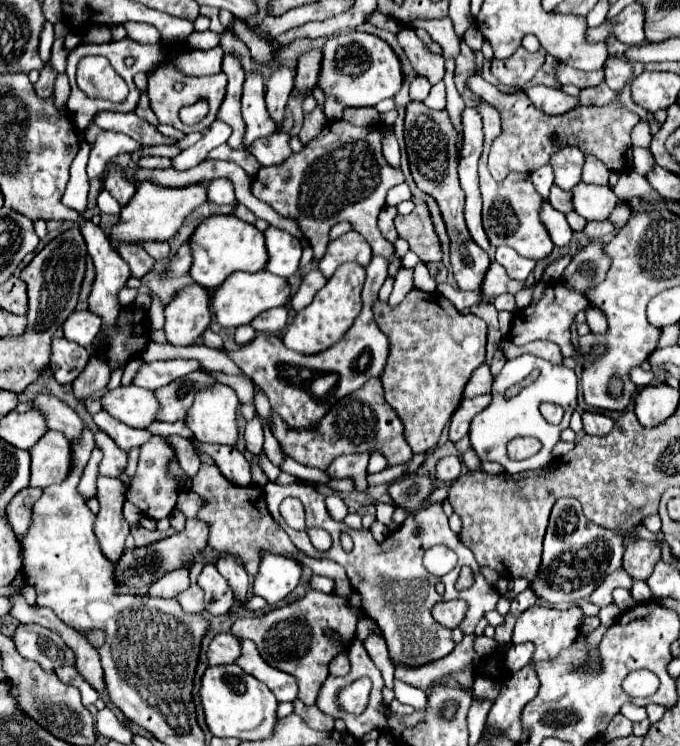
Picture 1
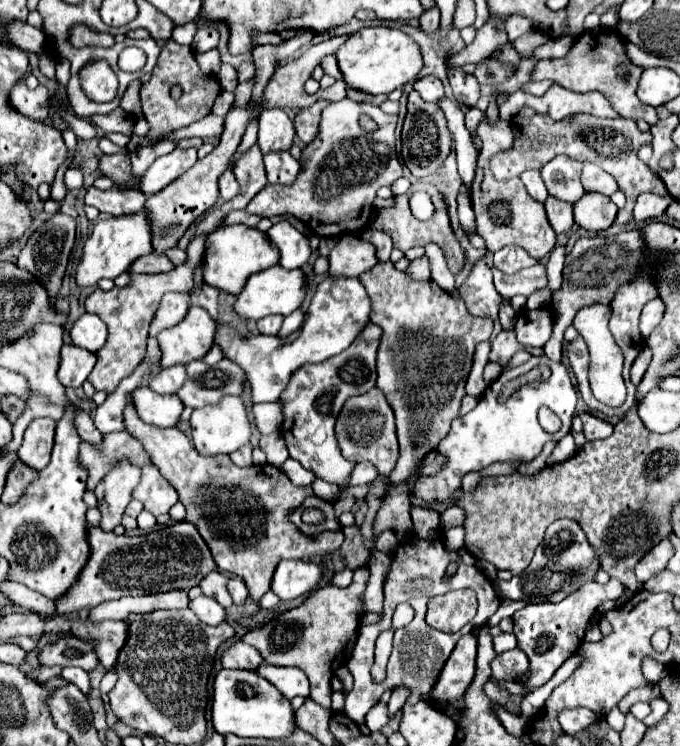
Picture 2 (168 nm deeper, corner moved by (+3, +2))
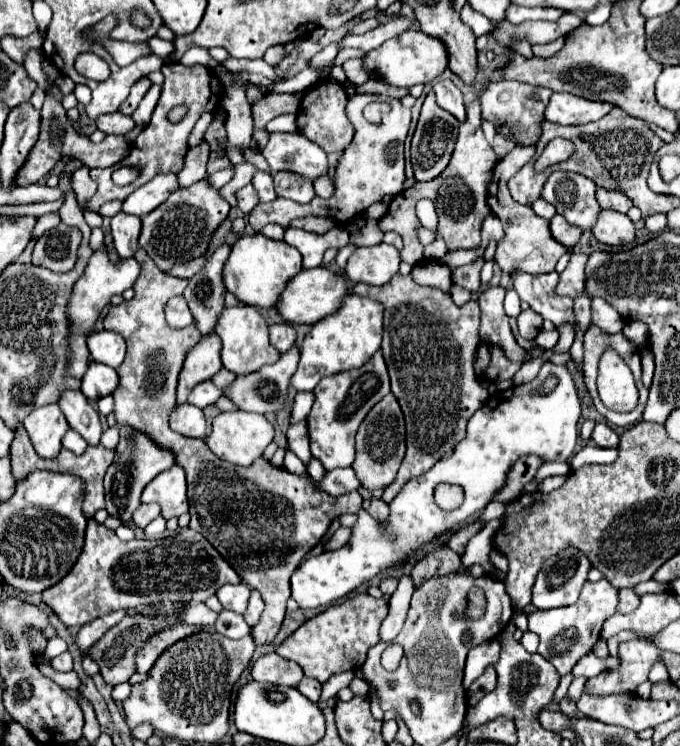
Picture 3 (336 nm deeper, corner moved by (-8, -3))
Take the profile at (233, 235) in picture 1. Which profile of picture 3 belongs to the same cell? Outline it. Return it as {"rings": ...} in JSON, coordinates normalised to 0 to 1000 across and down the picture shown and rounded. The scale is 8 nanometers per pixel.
{"rings":[[[382,312],[376,315],[353,315],[341,331],[341,339],[329,358],[329,379],[338,393],[344,393],[353,403],[374,412],[406,412],[412,393],[421,379],[444,363],[444,345],[438,334],[418,323],[394,320]]]}

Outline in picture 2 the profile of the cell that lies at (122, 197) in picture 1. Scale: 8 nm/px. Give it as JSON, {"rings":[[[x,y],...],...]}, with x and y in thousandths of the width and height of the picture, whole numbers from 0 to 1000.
{"rings":[[[166,249],[149,260],[125,260],[125,273],[140,276],[146,284],[178,290],[178,287],[196,287],[210,282],[213,265],[216,263],[207,255],[199,255],[199,252],[178,255]]]}

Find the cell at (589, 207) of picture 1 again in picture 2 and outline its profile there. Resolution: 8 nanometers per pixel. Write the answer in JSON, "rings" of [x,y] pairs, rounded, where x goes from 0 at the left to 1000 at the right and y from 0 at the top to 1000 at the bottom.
{"rings":[[[863,257],[843,276],[843,287],[846,287],[846,298],[854,306],[869,308],[869,311],[881,311],[881,308],[890,308],[901,300],[904,287],[907,287],[907,276],[899,273],[899,265],[884,263],[881,257]]]}

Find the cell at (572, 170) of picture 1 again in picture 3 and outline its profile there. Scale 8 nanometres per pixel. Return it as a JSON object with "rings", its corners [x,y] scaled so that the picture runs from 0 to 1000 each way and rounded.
{"rings":[[[815,229],[794,261],[818,277],[818,283],[853,307],[871,307],[882,286],[876,269],[876,248],[865,237],[838,229]]]}

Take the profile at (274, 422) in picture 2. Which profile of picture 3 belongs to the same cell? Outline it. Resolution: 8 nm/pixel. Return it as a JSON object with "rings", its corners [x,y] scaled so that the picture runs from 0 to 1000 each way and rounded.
{"rings":[[[438,527],[432,532],[432,540],[429,540],[426,567],[438,567],[441,562],[447,562],[456,554],[459,540],[462,540],[462,527]]]}

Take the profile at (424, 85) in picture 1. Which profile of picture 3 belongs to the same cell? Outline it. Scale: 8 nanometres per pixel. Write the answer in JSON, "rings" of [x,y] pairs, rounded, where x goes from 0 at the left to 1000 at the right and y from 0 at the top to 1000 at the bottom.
{"rings":[[[650,106],[650,109],[638,111],[638,125],[641,125],[641,135],[650,146],[665,151],[674,162],[685,160],[685,146],[679,138],[679,122],[662,106]]]}

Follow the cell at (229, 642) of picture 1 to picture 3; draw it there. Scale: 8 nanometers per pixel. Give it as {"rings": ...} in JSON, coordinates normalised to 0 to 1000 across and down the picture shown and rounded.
{"rings":[[[400,873],[400,875],[385,878],[374,886],[371,908],[374,908],[374,913],[385,913],[385,916],[435,921],[435,916],[444,913],[447,899],[441,897],[438,889],[424,886]]]}

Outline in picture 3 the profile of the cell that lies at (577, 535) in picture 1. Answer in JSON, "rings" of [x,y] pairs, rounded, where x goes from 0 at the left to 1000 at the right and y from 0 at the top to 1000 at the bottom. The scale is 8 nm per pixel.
{"rings":[[[832,736],[818,744],[824,752],[803,752],[782,790],[782,811],[815,816],[847,808],[868,765],[868,752],[850,736]]]}

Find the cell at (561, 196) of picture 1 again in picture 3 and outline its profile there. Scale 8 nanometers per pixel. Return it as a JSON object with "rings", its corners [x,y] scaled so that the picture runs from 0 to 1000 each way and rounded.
{"rings":[[[815,288],[812,291],[812,296],[809,296],[809,312],[812,312],[812,318],[821,326],[826,326],[835,334],[841,334],[850,326],[853,315],[856,315],[856,310],[850,304],[838,302],[826,288]]]}

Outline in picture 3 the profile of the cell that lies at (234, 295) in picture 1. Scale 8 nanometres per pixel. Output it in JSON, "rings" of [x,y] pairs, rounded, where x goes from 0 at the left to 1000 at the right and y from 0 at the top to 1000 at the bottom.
{"rings":[[[465,358],[465,361],[447,361],[441,363],[441,371],[432,371],[424,385],[415,390],[412,403],[406,409],[409,420],[418,425],[424,433],[444,433],[444,436],[462,436],[465,430],[476,428],[479,422],[494,420],[506,398],[512,395],[512,379],[506,369],[491,366],[479,358]]]}

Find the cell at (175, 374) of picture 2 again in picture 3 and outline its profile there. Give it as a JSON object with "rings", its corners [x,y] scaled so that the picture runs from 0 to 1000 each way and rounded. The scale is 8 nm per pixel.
{"rings":[[[300,511],[294,516],[288,516],[276,532],[276,540],[291,543],[294,548],[303,548],[309,543],[315,543],[324,535],[326,524],[312,513],[312,511]]]}

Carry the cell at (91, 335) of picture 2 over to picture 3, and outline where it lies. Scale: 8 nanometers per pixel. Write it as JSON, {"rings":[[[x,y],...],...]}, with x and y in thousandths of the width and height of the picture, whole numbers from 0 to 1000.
{"rings":[[[147,444],[135,446],[129,452],[129,468],[135,476],[135,484],[153,487],[159,492],[174,495],[185,476],[185,460],[182,454],[168,444]]]}

